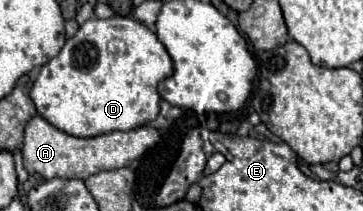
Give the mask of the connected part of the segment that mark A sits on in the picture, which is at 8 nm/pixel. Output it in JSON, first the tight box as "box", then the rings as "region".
{"box":[24,116,160,180],"region":[[[34,116],[24,132],[24,168],[28,174],[38,174],[44,180],[50,178],[80,178],[86,180],[96,172],[124,168],[134,160],[140,160],[150,148],[160,142],[160,132],[152,126],[140,126],[128,132],[108,132],[92,138],[78,138],[70,136],[58,128],[54,128],[42,116]]]}

